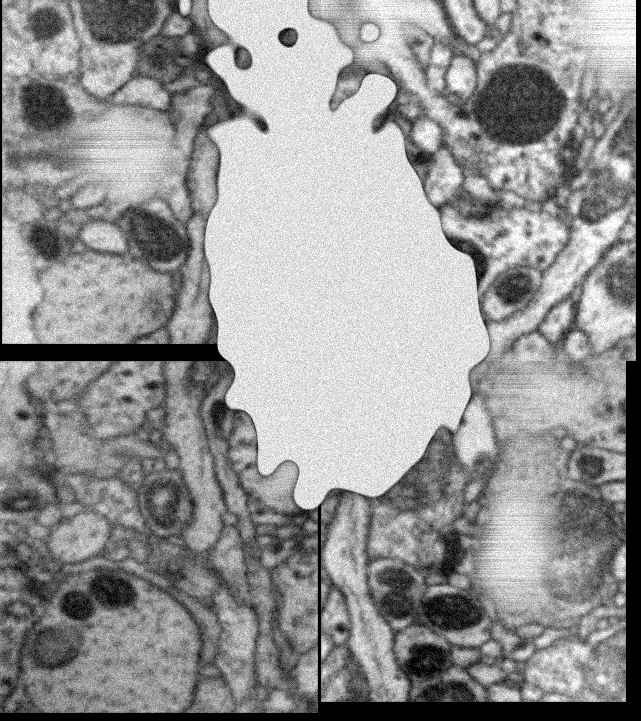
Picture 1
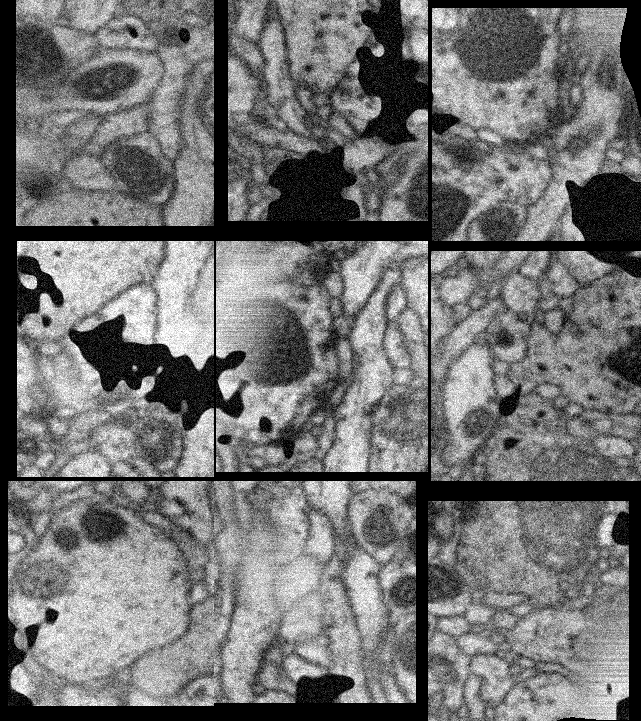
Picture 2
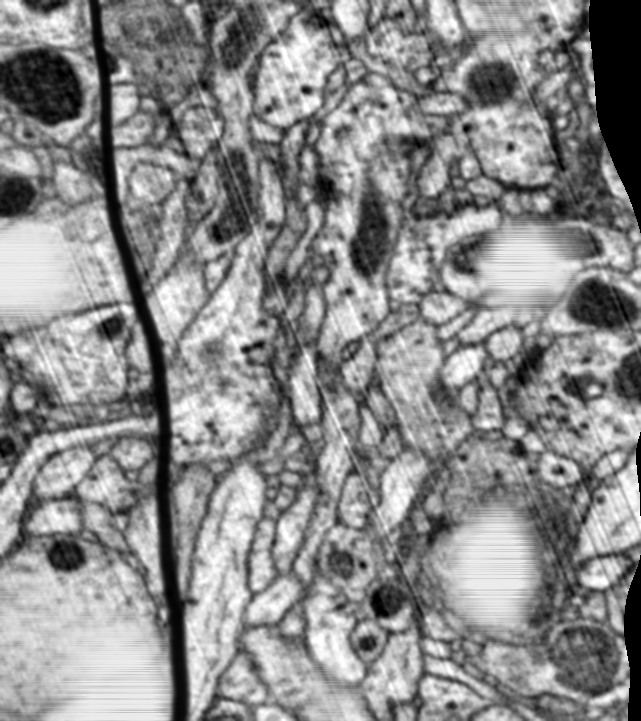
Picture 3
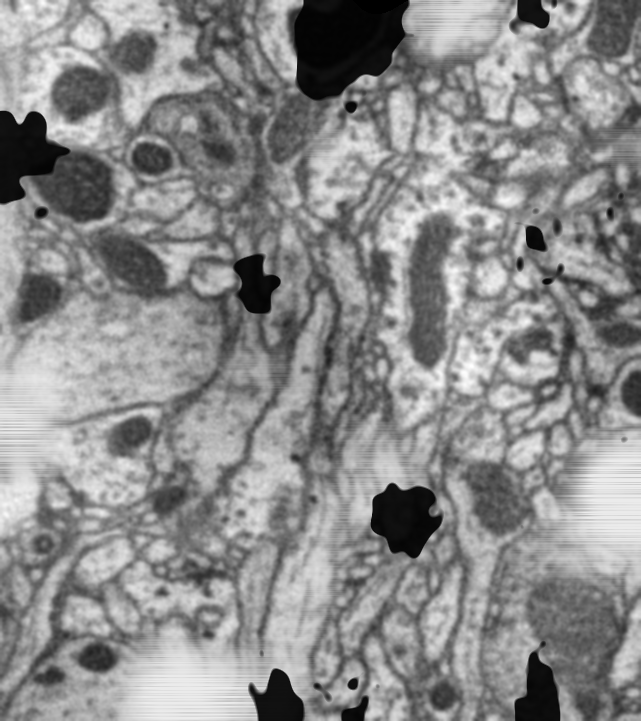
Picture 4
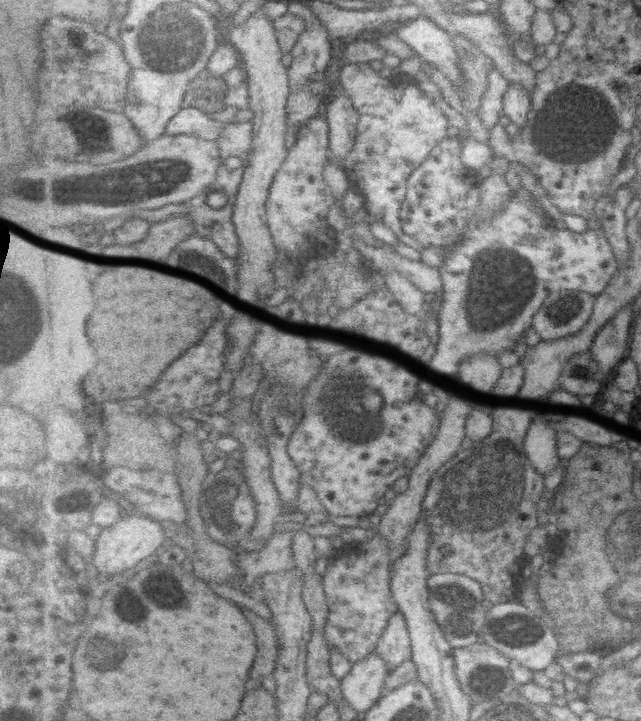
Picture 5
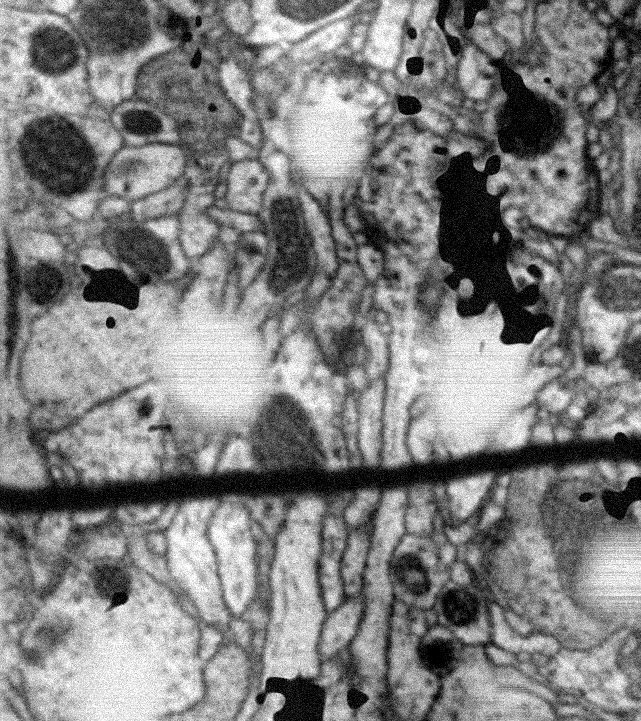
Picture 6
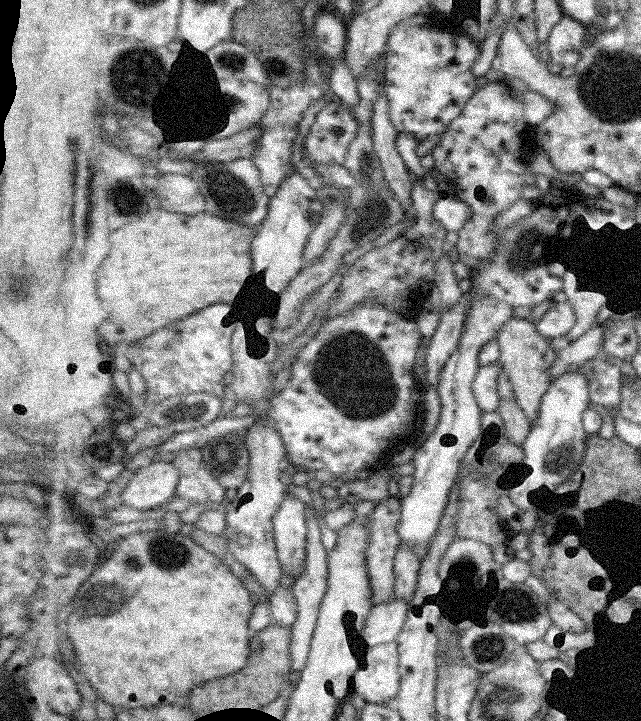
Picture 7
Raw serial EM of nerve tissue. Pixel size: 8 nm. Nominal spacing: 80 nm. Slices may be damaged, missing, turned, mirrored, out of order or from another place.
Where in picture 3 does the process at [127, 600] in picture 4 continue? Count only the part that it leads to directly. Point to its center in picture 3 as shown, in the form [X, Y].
[97, 518]

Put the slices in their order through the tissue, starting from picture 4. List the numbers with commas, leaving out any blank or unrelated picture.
4, 3, 6, 7, 2, 1, 5

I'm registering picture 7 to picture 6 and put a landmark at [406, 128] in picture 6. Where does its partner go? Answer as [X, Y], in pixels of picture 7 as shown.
[495, 88]

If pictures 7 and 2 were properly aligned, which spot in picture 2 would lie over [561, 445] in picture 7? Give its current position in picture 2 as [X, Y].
[478, 409]

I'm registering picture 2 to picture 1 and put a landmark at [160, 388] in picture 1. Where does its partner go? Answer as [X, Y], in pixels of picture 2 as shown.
[154, 328]

